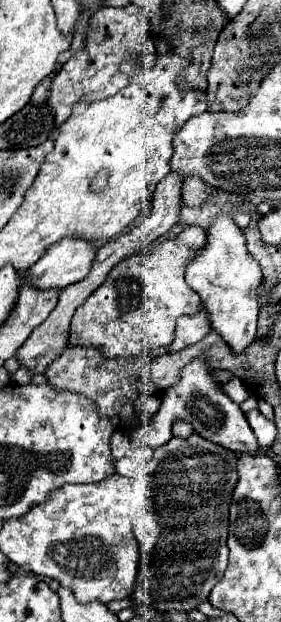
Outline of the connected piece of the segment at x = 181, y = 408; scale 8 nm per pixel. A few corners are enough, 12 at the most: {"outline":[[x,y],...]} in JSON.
{"outline":[[194,358],[162,392],[158,414],[136,428],[136,446],[158,448],[172,424],[232,452],[256,452],[244,412]]}

